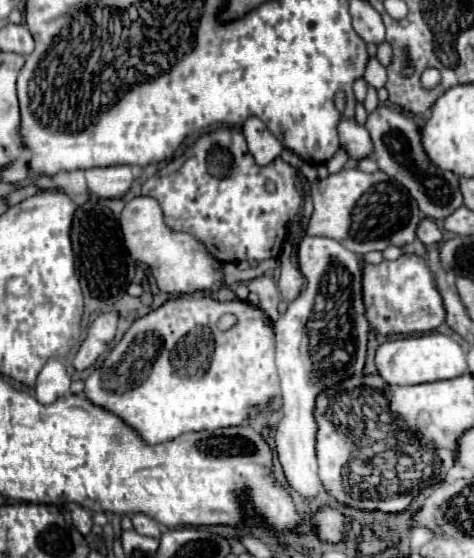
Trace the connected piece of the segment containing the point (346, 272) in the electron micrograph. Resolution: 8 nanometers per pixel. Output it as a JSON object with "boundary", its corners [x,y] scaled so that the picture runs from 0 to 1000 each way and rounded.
{"boundary":[[[641,425],[629,443],[629,475],[650,500],[629,536],[608,543],[603,561],[578,579],[582,651],[595,686],[599,747],[582,769],[582,812],[603,866],[629,887],[662,894],[675,884],[667,837],[667,708],[738,672],[759,672],[772,643],[776,575],[764,547],[759,478],[764,468],[692,425]]]}

